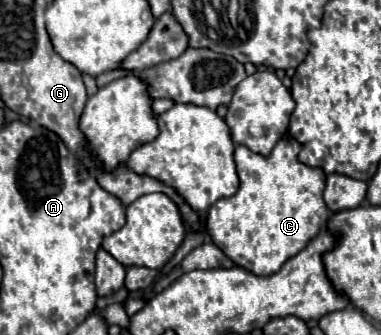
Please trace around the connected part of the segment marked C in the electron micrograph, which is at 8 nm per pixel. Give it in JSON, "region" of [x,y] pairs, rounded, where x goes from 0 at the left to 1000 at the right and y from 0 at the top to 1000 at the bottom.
{"region":[[[766,412],[735,418],[703,472],[667,460],[646,436],[625,430],[614,448],[614,484],[619,484],[625,531],[630,531],[630,561],[614,585],[572,597],[546,627],[541,681],[546,681],[546,704],[556,710],[556,722],[614,788],[625,788],[667,818],[698,824],[698,818],[730,812],[756,770],[777,764],[850,681],[850,669],[866,645],[866,627],[856,621],[856,609],[845,597],[856,519],[840,501],[814,501],[803,490],[787,490],[782,454],[787,454],[787,430]]]}

